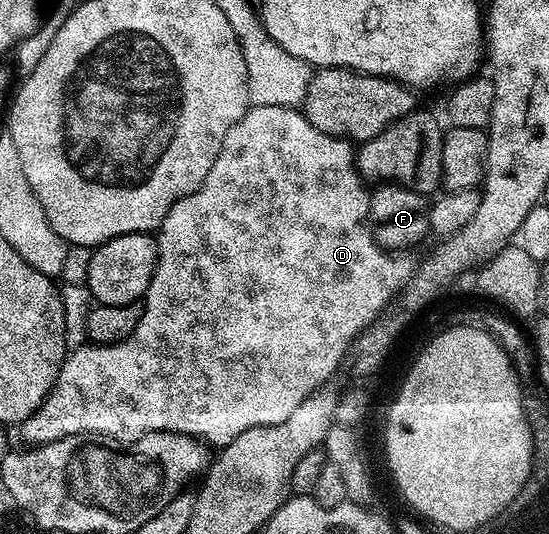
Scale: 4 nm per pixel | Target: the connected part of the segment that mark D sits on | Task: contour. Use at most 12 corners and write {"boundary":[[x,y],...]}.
{"boundary":[[249,105],[137,327],[18,431],[282,424],[411,270],[353,143]]}

